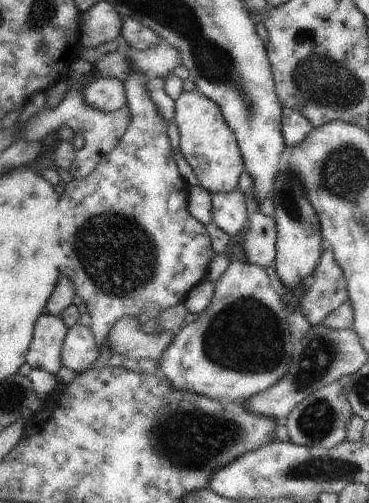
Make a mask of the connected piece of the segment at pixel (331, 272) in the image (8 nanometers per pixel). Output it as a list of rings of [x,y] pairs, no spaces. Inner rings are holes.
[[[323,248],[318,267],[303,285],[300,308],[311,325],[322,324],[328,314],[348,300],[344,272],[329,248]]]

